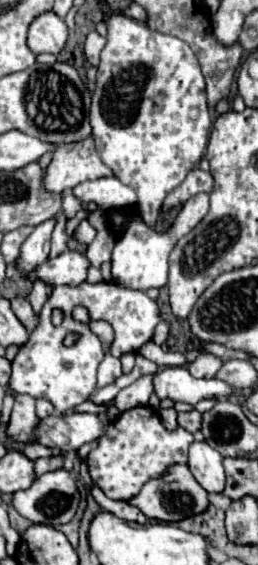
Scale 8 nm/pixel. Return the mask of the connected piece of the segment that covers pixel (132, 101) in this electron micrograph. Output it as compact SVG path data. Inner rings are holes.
M110 16L108 42L102 50L96 90L92 96L90 124L98 156L108 168L112 168L118 180L136 192L136 206L144 222L154 228L166 194L178 186L202 160L212 126L206 104L204 76L190 46L174 36L150 30L144 22L136 22L126 16Z

